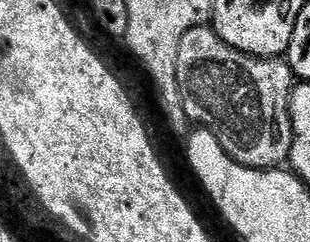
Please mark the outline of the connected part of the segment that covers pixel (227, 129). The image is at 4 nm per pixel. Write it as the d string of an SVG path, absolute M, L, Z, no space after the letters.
M199 26L191 30L182 40L180 52L178 54L178 84L182 92L184 101L184 111L189 123L199 124L203 129L208 130L222 144L225 152L238 164L249 166L252 170L270 170L280 168L291 159L292 156L292 92L294 89L294 75L291 65L280 58L254 58L251 54L243 54L241 50L230 48L226 40L222 40L216 35L215 29Z

